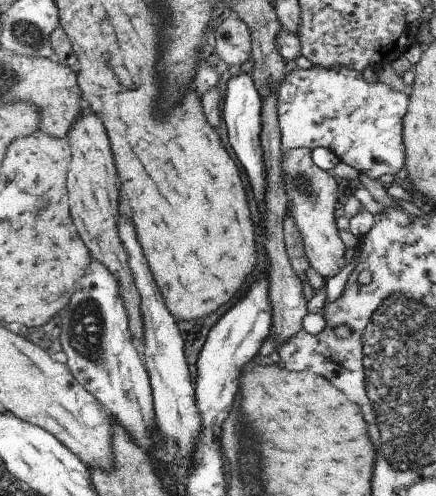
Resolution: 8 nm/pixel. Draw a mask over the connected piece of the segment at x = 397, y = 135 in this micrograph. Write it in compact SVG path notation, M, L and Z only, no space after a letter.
M315 66L308 70L299 68L291 74L287 73L277 90L282 148L284 152L300 147L312 151L317 146L324 146L330 148L340 161L374 180L384 174L398 174L405 166L403 118L407 113L408 103L409 98L405 93L394 91L380 81L370 83L364 79L362 73L346 67L325 69Z

